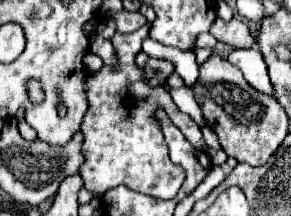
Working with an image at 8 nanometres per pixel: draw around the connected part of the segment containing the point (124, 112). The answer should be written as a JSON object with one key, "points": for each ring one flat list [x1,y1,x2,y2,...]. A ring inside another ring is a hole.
{"points":[[145,23,141,29,129,35,115,33,111,43,117,53,117,65,103,65,99,71,85,77,85,95,89,107,81,123,85,161,79,173,83,177,83,187,97,197,117,185,125,185,129,189,149,193,161,199,175,197,185,175,177,165,169,161,169,149,159,119,155,117,157,109,163,109,169,115,171,123,179,127,199,151,207,149,199,125,189,115,179,111,171,95,161,85,149,85,143,67,135,63,137,53,141,51,141,41,149,37,149,29,151,23]]}

